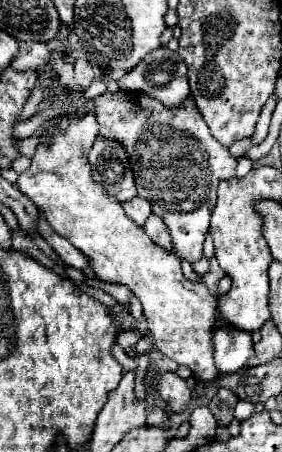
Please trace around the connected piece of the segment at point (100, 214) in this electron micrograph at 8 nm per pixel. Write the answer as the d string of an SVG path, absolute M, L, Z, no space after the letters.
M63 92L57 98L47 98L43 110L49 106L63 108L65 104L77 104L77 110L87 108L89 114L77 118L73 112L67 132L49 128L55 132L53 144L39 144L31 168L17 180L17 188L43 210L47 222L59 236L67 238L85 254L101 282L123 284L139 298L155 348L177 364L187 366L197 380L215 382L221 376L213 362L217 298L209 294L203 282L187 280L181 272L181 258L177 258L173 250L169 252L163 246L157 246L141 226L125 216L121 204L109 196L103 186L93 182L87 160L99 128L95 114L91 112L93 102L83 102L81 92Z

